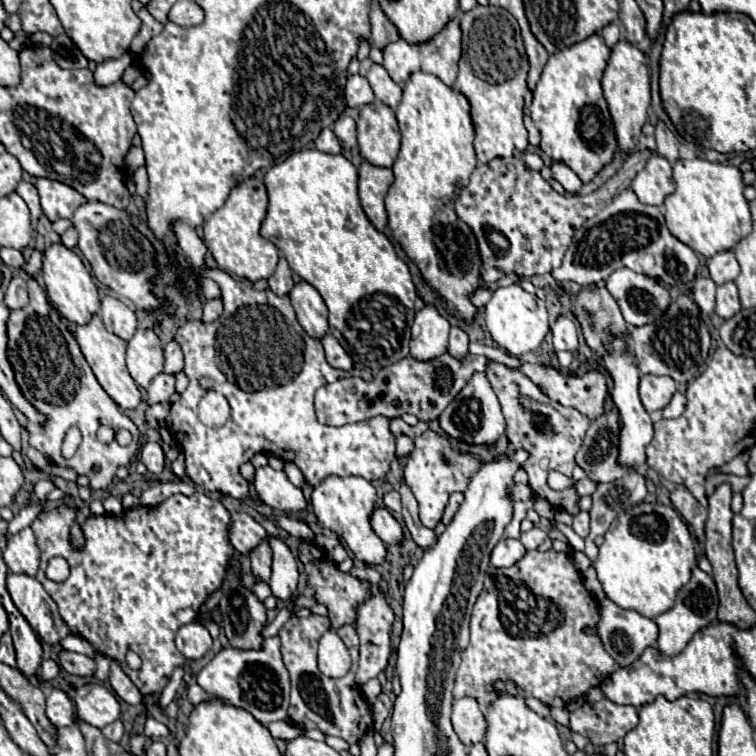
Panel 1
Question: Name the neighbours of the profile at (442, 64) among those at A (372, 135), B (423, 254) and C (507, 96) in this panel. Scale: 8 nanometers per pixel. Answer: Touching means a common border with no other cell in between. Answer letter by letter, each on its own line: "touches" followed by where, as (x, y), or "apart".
A: apart
B: touches (430, 74)
C: touches (461, 51)

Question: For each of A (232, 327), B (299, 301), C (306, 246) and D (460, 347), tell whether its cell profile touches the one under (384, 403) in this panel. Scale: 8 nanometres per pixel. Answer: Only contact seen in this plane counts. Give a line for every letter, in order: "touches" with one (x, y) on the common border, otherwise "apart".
A: touches (343, 424)
B: apart
C: touches (392, 363)
D: touches (456, 358)

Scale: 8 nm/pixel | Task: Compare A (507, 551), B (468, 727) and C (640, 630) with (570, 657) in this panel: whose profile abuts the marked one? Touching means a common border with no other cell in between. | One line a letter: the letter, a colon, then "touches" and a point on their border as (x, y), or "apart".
A: touches (509, 566)
B: touches (472, 698)
C: touches (606, 650)

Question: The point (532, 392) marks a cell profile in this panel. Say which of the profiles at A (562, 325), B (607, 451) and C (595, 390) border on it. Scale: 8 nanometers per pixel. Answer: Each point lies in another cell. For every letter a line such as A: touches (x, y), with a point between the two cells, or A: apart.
A: apart
B: touches (581, 444)
C: touches (534, 384)

